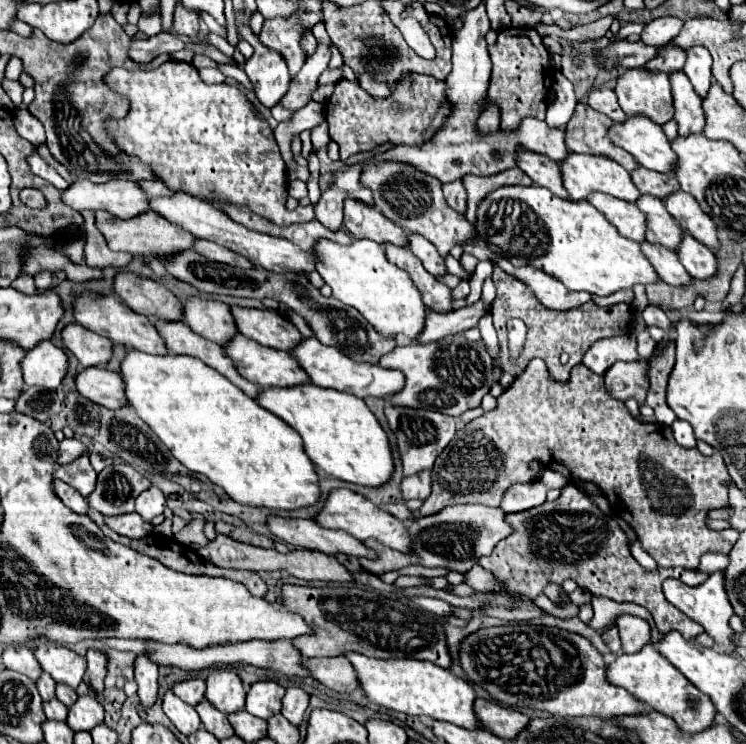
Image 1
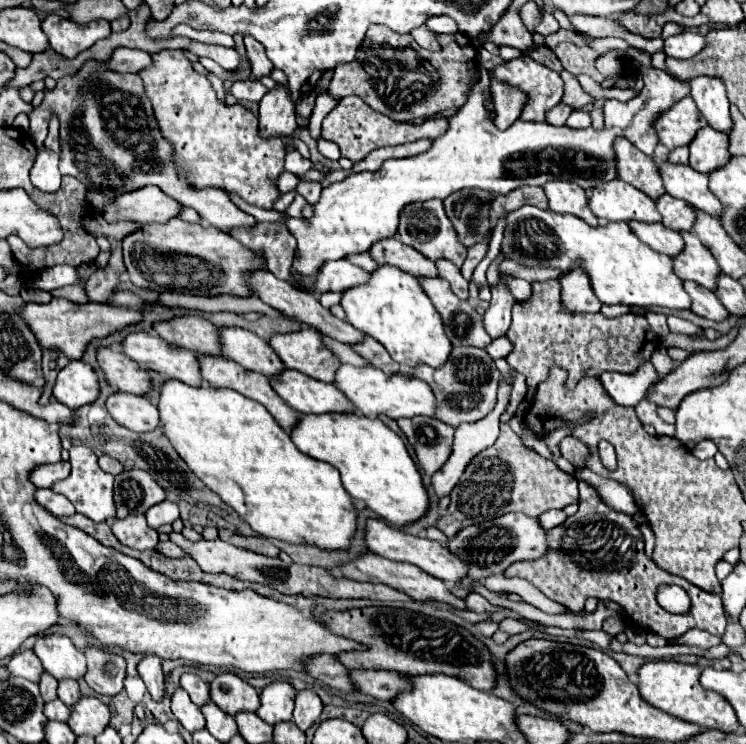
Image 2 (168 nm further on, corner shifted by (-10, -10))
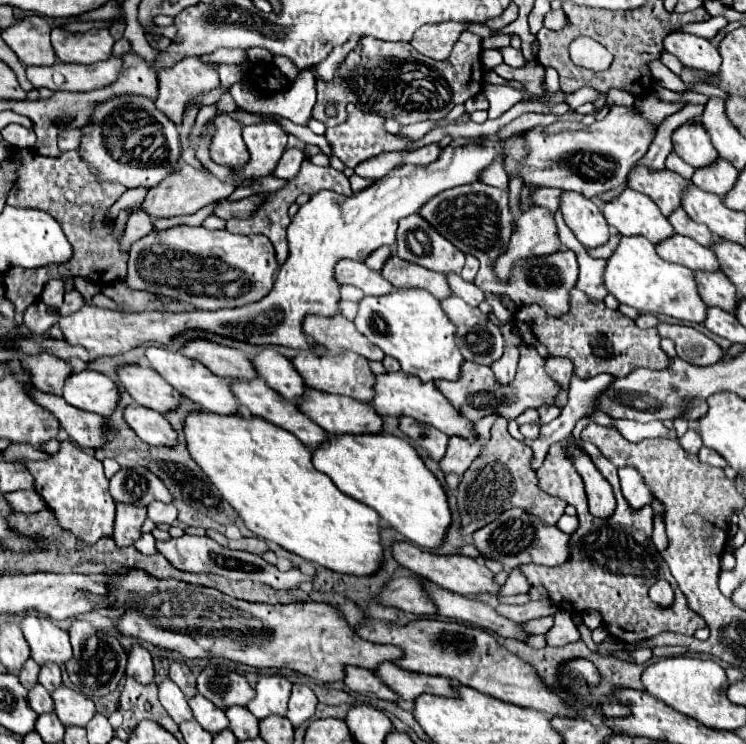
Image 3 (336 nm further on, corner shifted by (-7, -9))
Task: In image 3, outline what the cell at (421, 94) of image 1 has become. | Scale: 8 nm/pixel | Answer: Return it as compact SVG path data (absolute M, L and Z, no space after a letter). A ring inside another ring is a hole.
M347 105L347 113L349 113L349 117L347 117L345 123L341 123L341 125L337 125L337 127L333 127L333 129L327 129L327 133L325 133L327 141L329 141L331 147L333 147L333 155L339 157L347 167L355 169L361 161L367 161L367 159L377 157L377 155L381 155L381 153L401 151L403 147L409 145L409 141L405 141L405 139L401 139L401 137L397 137L397 135L385 133L385 129L383 129L383 121L385 121L385 119L383 119L381 115L363 113L363 111L359 111L355 105Z

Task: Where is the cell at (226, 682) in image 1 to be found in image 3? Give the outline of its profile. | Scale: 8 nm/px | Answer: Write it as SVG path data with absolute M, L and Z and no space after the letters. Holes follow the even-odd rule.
M211 665L199 673L197 691L219 709L227 709L231 705L245 707L255 695L253 687L243 675L237 671L217 671Z

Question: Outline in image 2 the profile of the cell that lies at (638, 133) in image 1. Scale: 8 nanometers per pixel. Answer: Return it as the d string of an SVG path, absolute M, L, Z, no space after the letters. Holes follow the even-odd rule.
M668 160L660 162L660 176L668 194L688 202L690 206L708 212L710 216L720 216L722 204L708 190L708 176L696 172L690 164L672 164Z

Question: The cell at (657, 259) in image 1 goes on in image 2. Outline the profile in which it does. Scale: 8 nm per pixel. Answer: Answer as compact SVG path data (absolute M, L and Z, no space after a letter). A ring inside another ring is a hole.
M684 280L684 290L688 292L688 296L692 298L692 306L690 310L698 316L704 316L708 320L724 320L728 316L728 310L720 304L720 300L714 296L712 290L692 282L692 280Z

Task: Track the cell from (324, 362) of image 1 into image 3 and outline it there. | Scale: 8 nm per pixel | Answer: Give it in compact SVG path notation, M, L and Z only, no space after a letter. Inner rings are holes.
M403 371L379 375L377 377L377 395L375 395L375 399L371 403L373 403L373 407L375 407L375 411L379 415L393 415L393 417L409 415L415 421L421 421L421 423L437 427L439 431L443 431L449 437L457 435L457 437L463 437L463 439L469 439L469 441L477 439L477 433L473 431L473 423L467 417L463 417L445 399L445 395L437 389L435 383L423 383L421 379L417 379L413 375L405 375Z

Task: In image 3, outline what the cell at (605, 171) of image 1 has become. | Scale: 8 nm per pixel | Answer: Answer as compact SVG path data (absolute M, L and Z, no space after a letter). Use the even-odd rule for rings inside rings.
M625 189L613 203L603 205L603 215L621 235L641 235L653 245L659 245L675 233L667 217L661 215L659 207L649 197L633 189Z

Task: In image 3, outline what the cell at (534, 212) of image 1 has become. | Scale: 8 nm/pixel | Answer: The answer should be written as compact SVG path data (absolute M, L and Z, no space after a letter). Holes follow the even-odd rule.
M621 237L617 251L609 257L605 269L605 287L619 303L635 307L639 313L661 313L687 323L705 323L707 305L703 303L691 269L661 259L655 247L641 237Z

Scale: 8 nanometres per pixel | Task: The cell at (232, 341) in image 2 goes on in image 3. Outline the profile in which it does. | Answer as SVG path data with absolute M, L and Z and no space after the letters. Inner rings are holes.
M263 349L255 359L253 365L257 373L269 383L271 389L275 389L285 399L293 401L305 393L305 381L293 367L289 359L285 359L275 349Z

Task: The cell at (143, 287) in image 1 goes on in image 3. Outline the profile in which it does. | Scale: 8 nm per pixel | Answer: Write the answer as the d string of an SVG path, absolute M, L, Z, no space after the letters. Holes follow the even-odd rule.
M197 339L197 341L189 341L181 349L181 353L185 353L189 359L197 359L217 377L243 379L243 381L257 377L257 371L253 367L251 359L243 351L233 349L233 347Z

